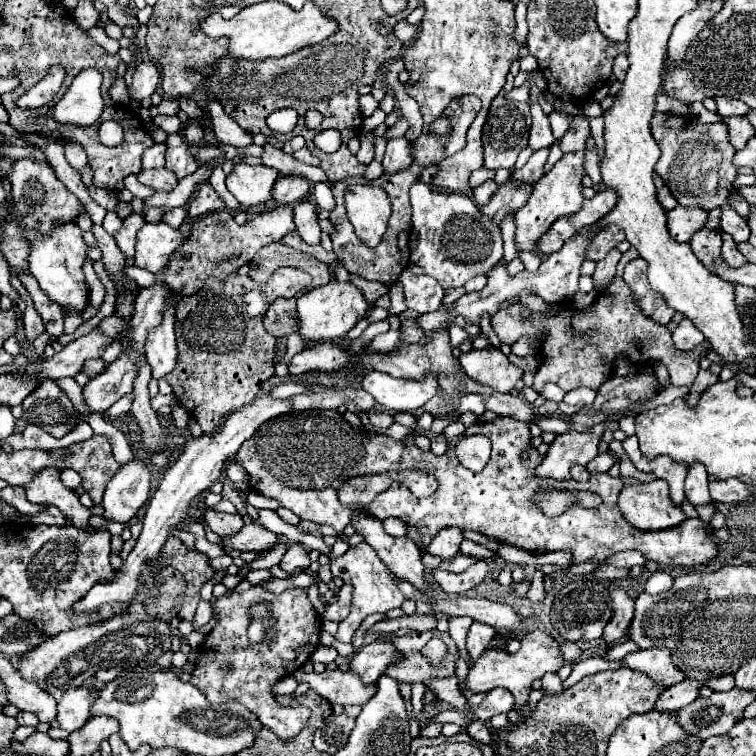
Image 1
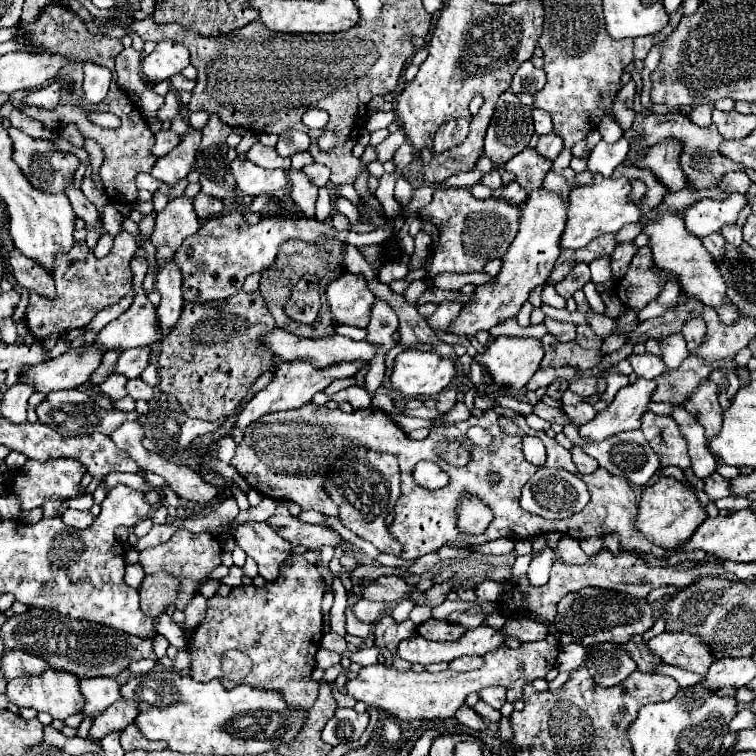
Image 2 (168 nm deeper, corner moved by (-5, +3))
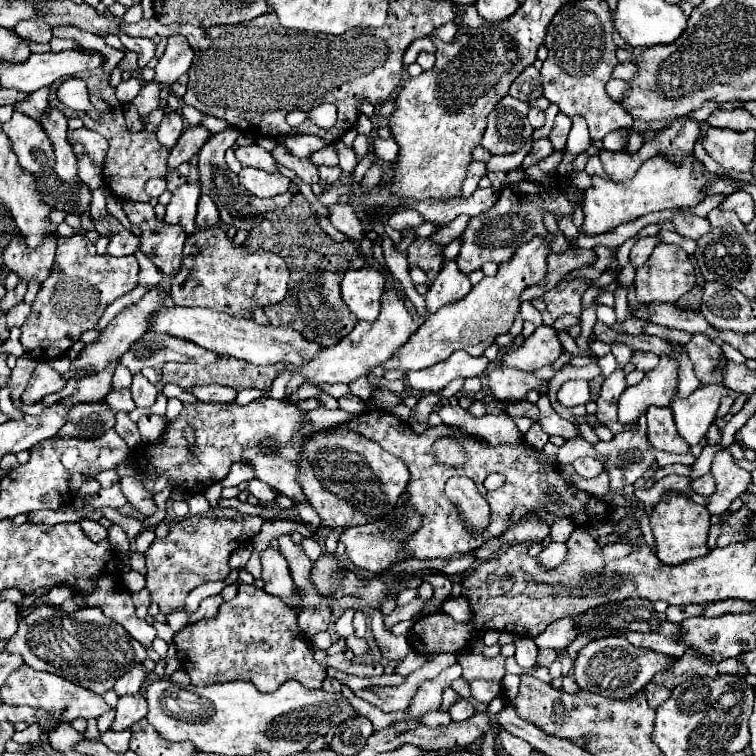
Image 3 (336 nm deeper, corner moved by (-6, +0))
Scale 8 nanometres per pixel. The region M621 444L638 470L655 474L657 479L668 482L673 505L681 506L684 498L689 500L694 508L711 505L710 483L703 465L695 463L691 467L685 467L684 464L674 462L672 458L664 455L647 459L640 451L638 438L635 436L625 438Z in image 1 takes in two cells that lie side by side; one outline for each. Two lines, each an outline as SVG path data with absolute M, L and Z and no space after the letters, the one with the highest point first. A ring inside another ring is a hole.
M629 436L623 442L623 449L629 460L636 466L638 470L655 474L657 479L668 482L670 488L670 497L675 506L681 506L685 498L684 483L688 473L688 467L684 464L674 462L672 458L661 455L653 459L647 459L640 451L638 438Z
M699 463L688 467L687 477L684 483L685 498L689 500L691 506L711 505L711 496L709 492L709 480L707 480L707 471Z

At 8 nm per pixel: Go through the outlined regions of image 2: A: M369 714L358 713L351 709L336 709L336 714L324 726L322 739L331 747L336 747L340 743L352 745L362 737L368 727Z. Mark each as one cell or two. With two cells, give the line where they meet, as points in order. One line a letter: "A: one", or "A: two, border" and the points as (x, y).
A: one

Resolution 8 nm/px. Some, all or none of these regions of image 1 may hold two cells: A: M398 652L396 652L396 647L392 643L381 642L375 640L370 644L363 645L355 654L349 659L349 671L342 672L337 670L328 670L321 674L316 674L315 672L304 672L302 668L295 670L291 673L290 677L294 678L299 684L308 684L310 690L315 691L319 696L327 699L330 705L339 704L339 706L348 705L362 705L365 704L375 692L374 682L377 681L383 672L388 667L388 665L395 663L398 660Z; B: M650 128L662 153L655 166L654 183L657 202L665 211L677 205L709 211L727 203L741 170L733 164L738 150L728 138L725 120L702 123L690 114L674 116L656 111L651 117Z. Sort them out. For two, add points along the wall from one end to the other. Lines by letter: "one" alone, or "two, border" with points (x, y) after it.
A: two, border (349, 671), (355, 673), (365, 684), (373, 684)
B: two, border (655, 174), (664, 181), (678, 204)

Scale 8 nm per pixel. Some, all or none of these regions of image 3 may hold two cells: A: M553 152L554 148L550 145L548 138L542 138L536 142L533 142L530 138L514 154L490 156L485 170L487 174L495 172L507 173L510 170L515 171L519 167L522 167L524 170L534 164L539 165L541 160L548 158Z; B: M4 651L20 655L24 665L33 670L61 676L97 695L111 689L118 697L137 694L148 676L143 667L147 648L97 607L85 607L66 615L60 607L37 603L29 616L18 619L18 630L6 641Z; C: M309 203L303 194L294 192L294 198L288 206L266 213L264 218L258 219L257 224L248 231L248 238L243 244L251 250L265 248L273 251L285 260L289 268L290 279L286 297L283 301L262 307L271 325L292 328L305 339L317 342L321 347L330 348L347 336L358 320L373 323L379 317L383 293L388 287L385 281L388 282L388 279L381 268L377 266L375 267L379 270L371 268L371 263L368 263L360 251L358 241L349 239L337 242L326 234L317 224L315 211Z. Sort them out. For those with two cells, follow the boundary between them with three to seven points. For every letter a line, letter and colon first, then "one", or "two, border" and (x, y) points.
A: two, border (532, 141), (530, 149), (522, 159), (522, 166)
B: two, border (142, 663), (138, 663), (126, 671), (113, 684), (113, 688)
C: two, border (368, 263), (361, 267), (350, 268), (342, 277), (339, 285), (341, 300), (357, 320)

